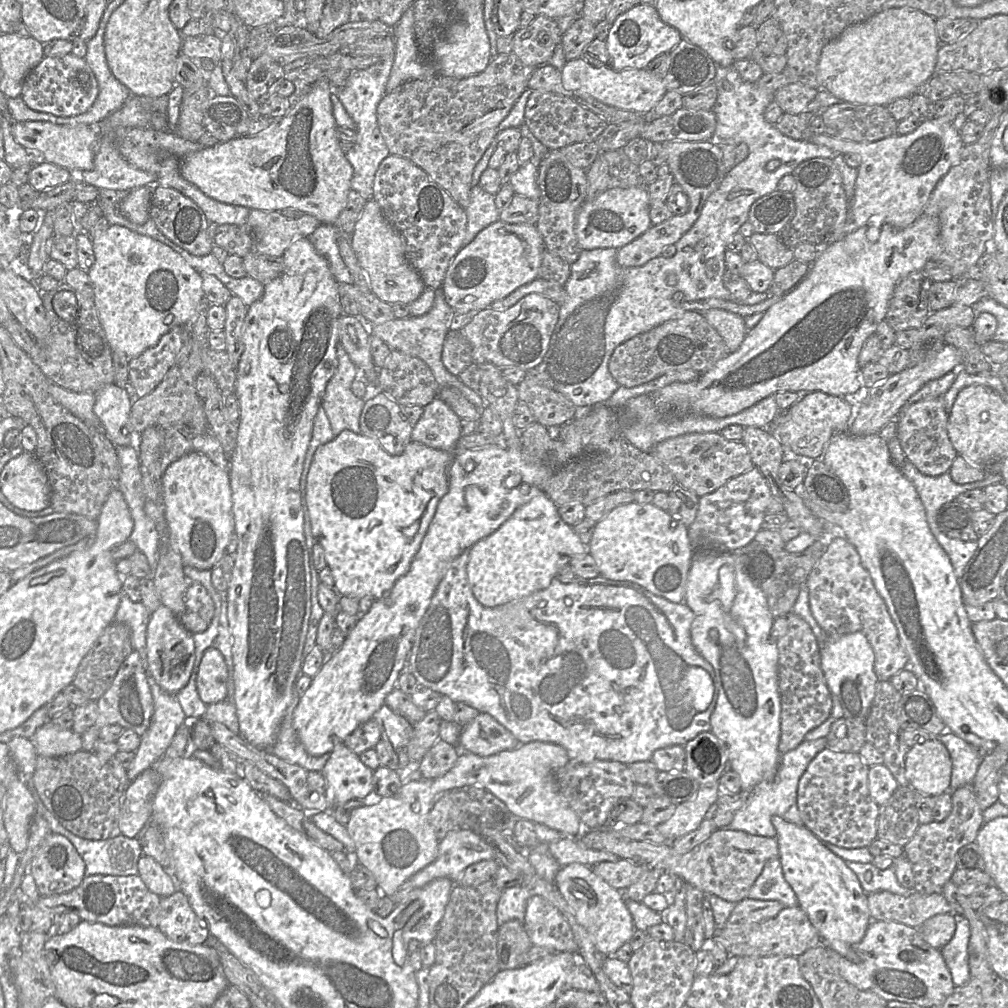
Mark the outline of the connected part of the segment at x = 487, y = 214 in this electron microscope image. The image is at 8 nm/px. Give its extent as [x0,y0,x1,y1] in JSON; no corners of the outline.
[463,185,500,246]

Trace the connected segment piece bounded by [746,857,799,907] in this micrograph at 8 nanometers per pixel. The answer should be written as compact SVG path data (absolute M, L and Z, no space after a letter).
M769 859L760 875L747 893L746 898L755 900L775 900L784 907L796 907L798 898L785 880L780 859Z

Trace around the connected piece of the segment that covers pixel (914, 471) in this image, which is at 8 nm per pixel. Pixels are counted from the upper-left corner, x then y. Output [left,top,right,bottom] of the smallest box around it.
[902,457,1003,534]

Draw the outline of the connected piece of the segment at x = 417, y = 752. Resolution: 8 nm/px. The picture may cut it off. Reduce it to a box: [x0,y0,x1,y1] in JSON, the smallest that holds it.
[407,710,441,762]

